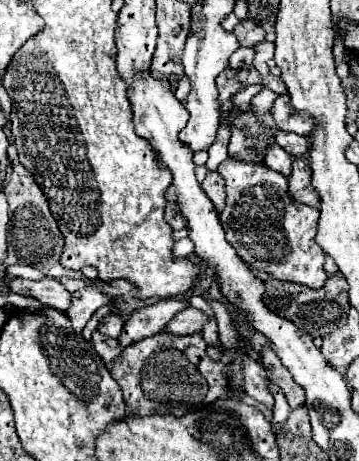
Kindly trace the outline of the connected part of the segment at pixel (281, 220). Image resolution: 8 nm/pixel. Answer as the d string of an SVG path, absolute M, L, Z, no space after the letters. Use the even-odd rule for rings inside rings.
M226 159L220 163L218 173L226 181L226 209L222 211L222 227L226 239L236 249L238 257L252 269L262 269L276 279L294 281L312 289L326 283L328 275L322 269L326 255L316 245L318 209L294 203L288 193L288 179L266 165L242 163Z

